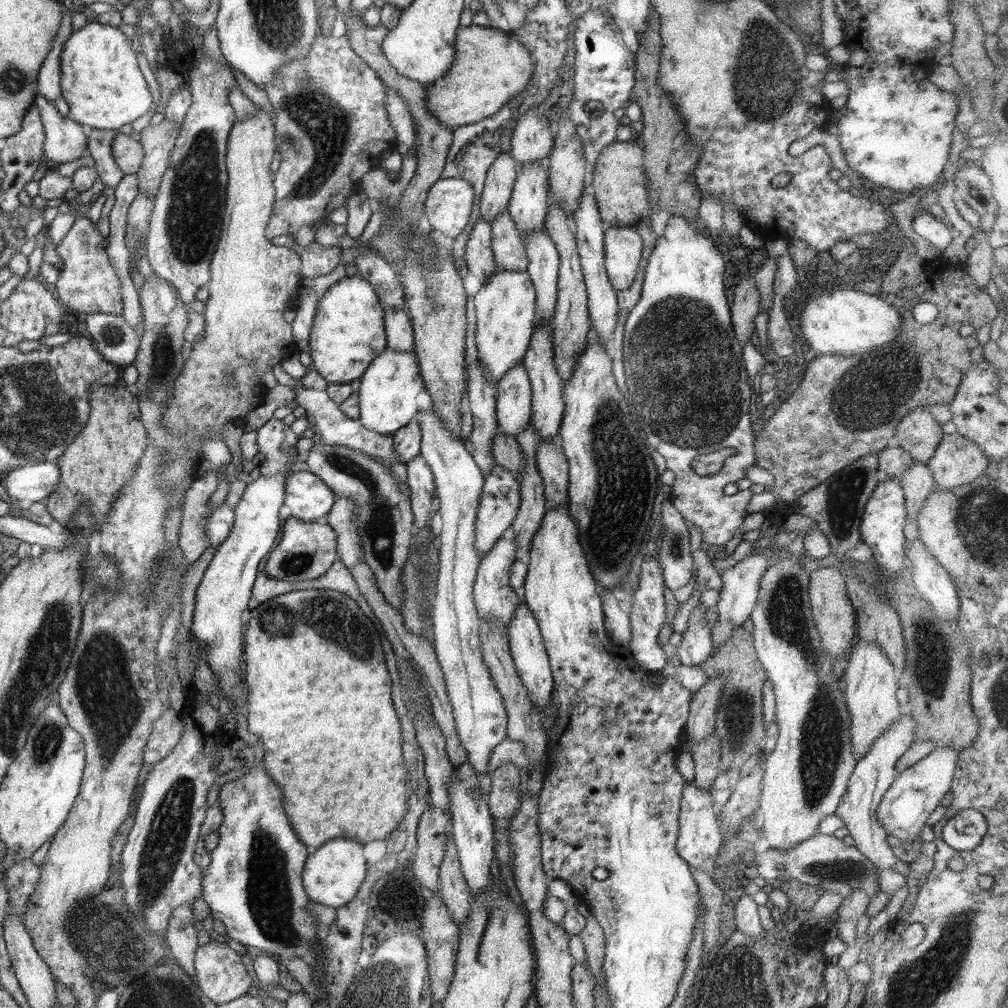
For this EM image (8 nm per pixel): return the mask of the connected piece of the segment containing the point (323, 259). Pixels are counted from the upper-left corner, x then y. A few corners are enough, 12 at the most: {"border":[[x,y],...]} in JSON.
{"border":[[316,241],[299,249],[300,277],[334,272],[342,248]]}

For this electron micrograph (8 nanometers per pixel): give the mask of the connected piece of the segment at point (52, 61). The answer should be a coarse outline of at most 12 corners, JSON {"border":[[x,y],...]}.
{"border":[[74,9],[64,18],[50,54],[39,70],[39,93],[60,98],[60,53],[72,31]]}

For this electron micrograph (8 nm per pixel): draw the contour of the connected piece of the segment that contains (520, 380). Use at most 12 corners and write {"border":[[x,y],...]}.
{"border":[[523,363],[496,383],[497,424],[517,436],[531,421]]}

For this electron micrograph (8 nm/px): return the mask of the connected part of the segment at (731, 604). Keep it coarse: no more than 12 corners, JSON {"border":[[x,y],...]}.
{"border":[[769,549],[717,570],[714,651],[750,618]]}

